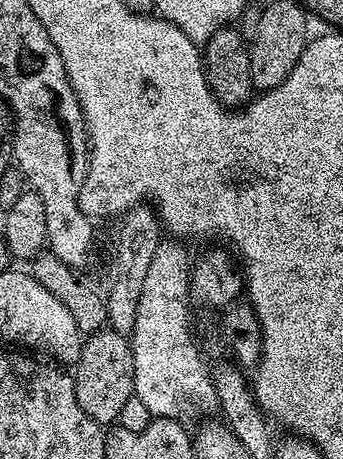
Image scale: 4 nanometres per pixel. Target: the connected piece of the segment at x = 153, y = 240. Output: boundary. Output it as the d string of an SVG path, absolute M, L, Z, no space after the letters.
M146 203L131 206L122 220L124 221L118 233L114 257L114 283L110 289L110 295L107 294L106 307L109 326L118 334L128 337L133 331L138 301L147 270L156 249L162 242L162 224L158 218L157 210Z

